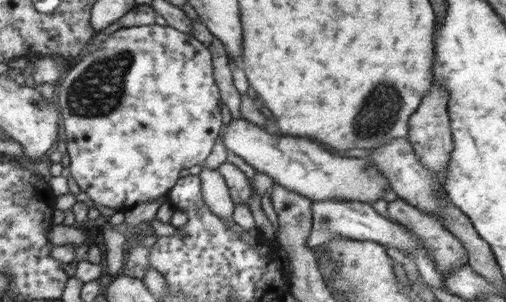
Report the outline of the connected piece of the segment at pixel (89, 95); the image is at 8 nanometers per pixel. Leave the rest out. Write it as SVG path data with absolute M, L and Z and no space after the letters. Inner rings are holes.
M152 24L121 28L114 32L100 44L94 53L72 63L56 87L56 96L58 96L57 104L61 106L59 111L62 112L63 134L66 138L64 142L70 157L70 163L67 167L71 172L73 188L76 191L86 192L96 204L114 208L116 211L128 210L146 202L155 204L161 196L167 196L183 173L193 166L203 166L212 154L213 147L216 146L216 142L224 130L220 115L223 104L213 75L212 54L196 37L170 26Z

